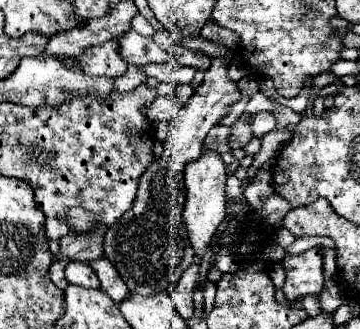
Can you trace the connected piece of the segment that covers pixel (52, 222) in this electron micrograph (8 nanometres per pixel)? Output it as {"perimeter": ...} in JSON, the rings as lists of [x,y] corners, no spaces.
{"perimeter":[[[47,219],[45,233],[47,233],[49,241],[55,241],[55,239],[61,239],[61,237],[65,237],[69,233],[69,225],[59,221],[59,219]]]}

